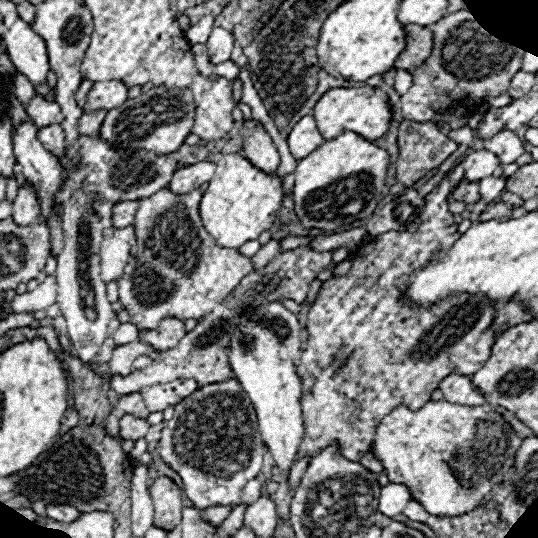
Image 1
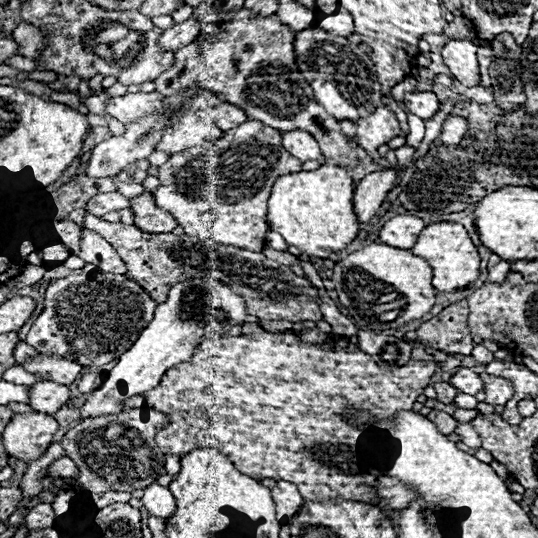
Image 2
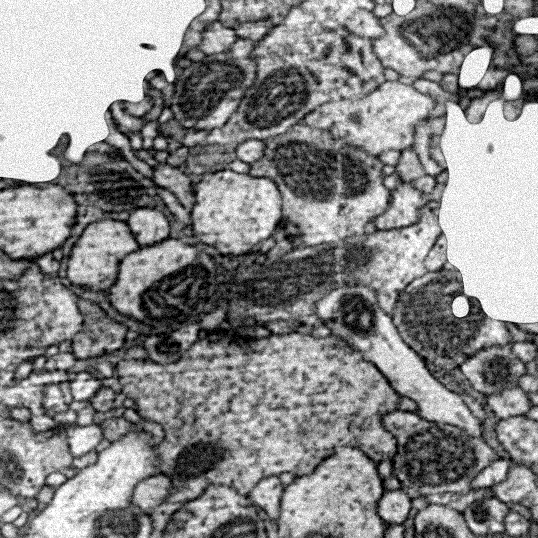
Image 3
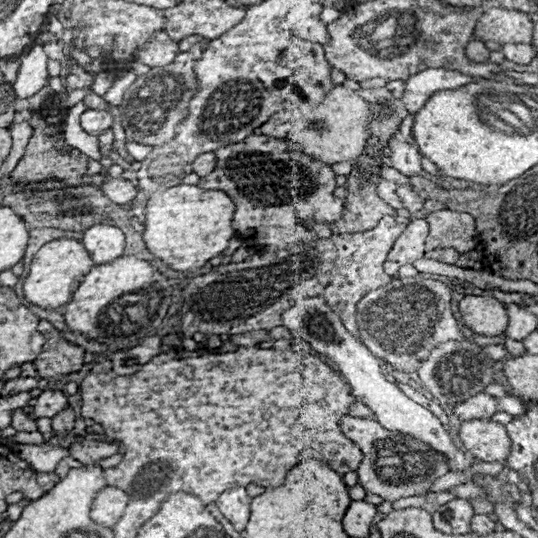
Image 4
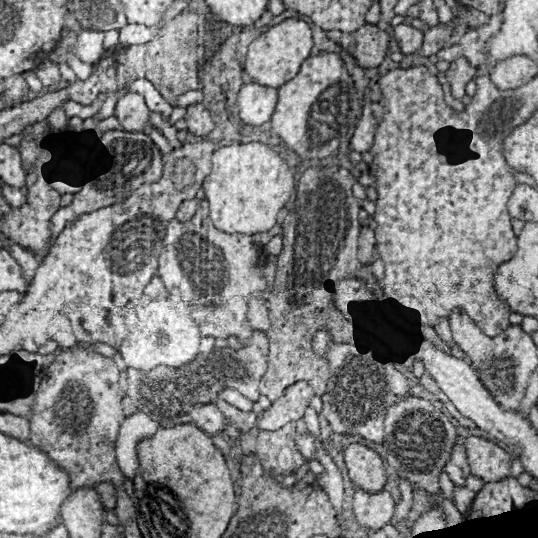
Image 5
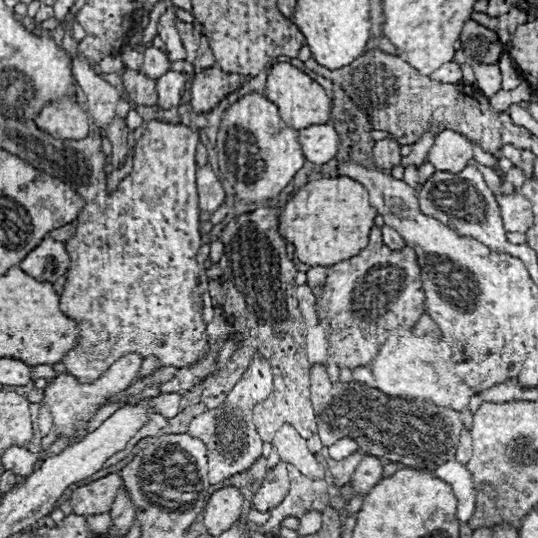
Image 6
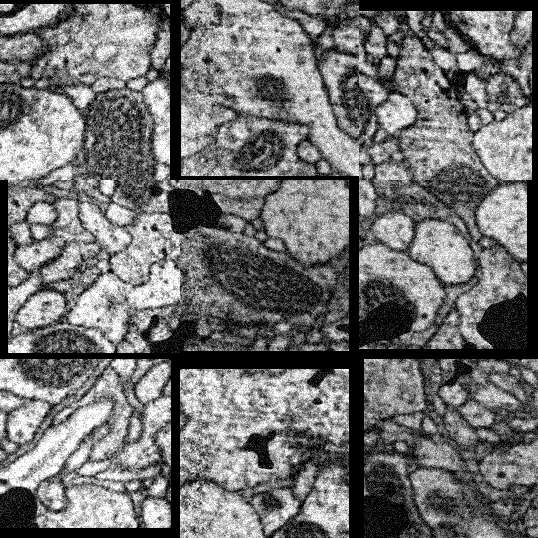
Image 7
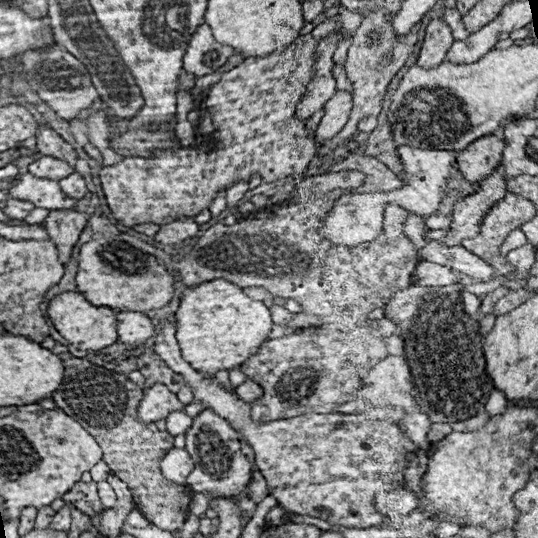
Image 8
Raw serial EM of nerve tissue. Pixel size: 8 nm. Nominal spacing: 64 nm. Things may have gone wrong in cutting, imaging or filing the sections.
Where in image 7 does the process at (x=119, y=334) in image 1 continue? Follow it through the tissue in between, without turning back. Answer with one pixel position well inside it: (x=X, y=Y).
(x=107, y=184)

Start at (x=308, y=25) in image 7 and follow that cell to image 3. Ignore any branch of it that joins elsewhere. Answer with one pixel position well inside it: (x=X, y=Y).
(x=208, y=92)

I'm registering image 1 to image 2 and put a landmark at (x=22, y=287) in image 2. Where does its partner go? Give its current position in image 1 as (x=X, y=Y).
(x=148, y=475)

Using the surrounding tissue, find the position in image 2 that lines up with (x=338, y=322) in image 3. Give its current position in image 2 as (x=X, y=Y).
(x=211, y=321)

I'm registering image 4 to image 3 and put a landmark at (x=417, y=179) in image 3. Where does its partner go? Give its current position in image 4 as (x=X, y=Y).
(x=372, y=185)

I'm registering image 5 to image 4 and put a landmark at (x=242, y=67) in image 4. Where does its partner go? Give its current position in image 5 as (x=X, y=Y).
(x=92, y=260)

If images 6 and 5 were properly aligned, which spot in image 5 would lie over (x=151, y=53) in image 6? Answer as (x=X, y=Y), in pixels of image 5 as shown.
(x=431, y=8)

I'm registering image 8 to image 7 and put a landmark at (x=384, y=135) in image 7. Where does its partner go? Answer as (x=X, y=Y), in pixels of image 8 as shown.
(x=178, y=440)

